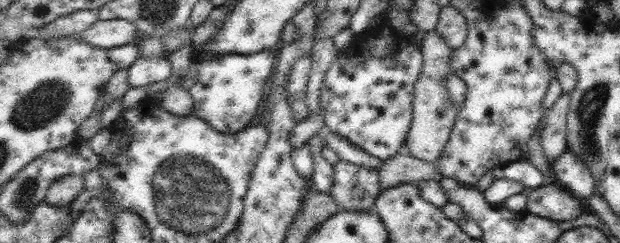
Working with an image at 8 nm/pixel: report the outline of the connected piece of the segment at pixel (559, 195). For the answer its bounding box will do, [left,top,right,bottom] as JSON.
[523,181,584,221]

